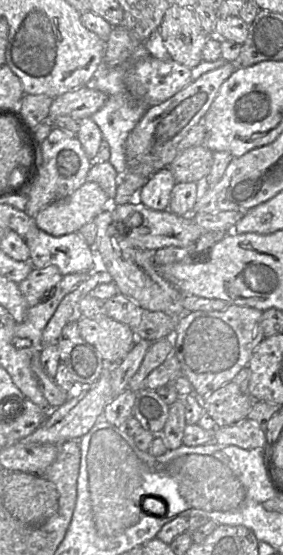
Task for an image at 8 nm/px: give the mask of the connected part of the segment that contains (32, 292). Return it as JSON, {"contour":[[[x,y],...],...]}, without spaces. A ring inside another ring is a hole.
{"contour":[[[56,266],[33,268],[27,278],[18,283],[18,287],[29,307],[32,307],[48,296],[61,279],[62,275]]]}

